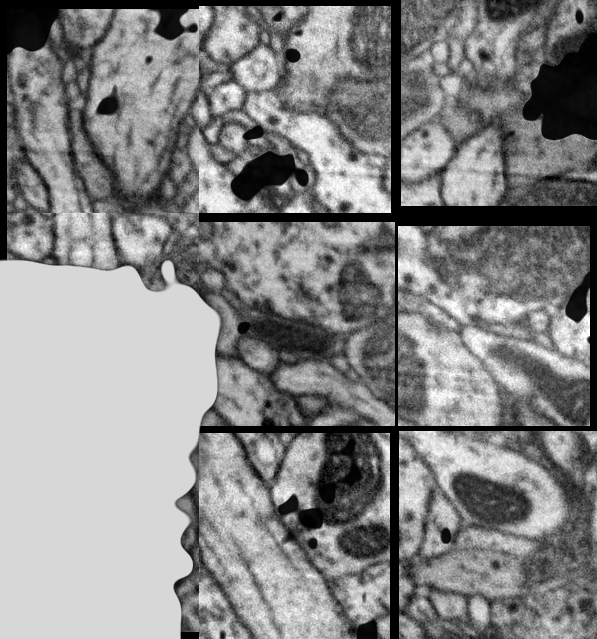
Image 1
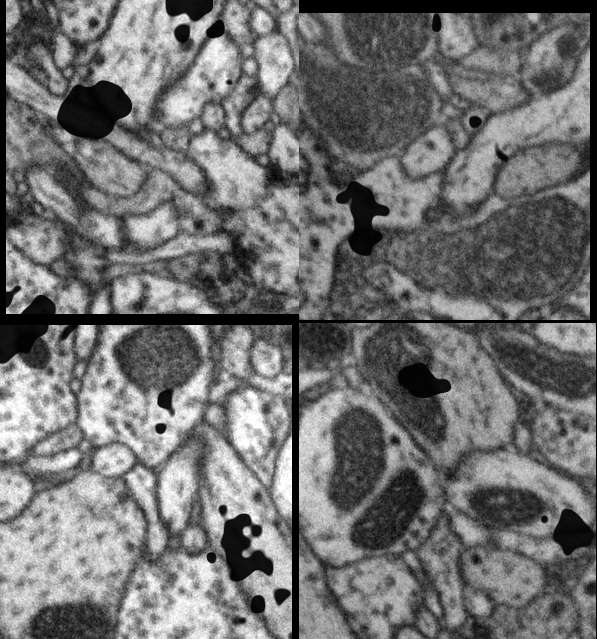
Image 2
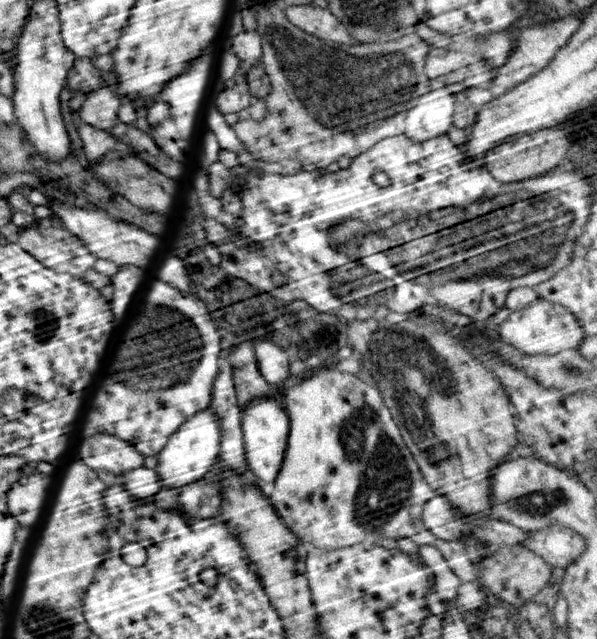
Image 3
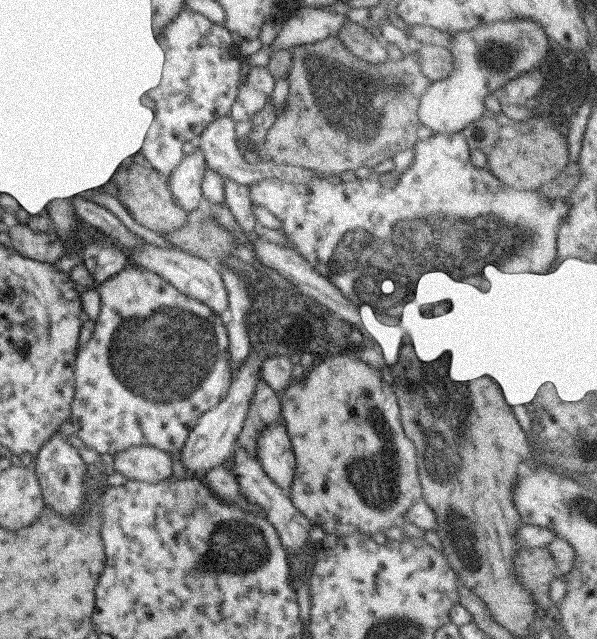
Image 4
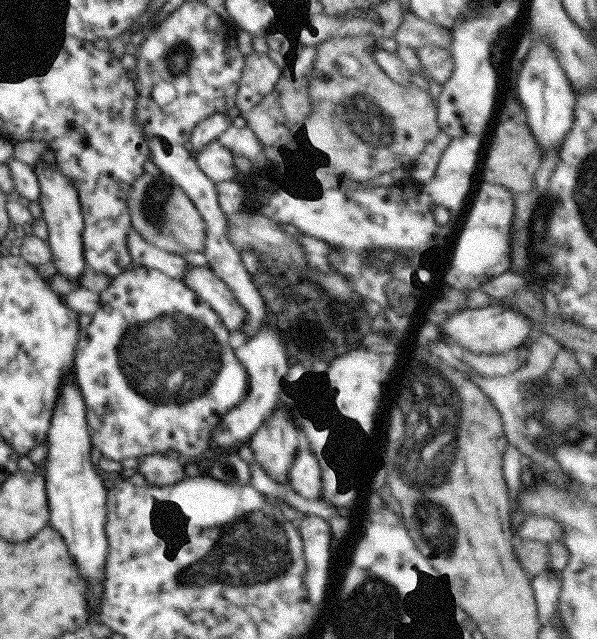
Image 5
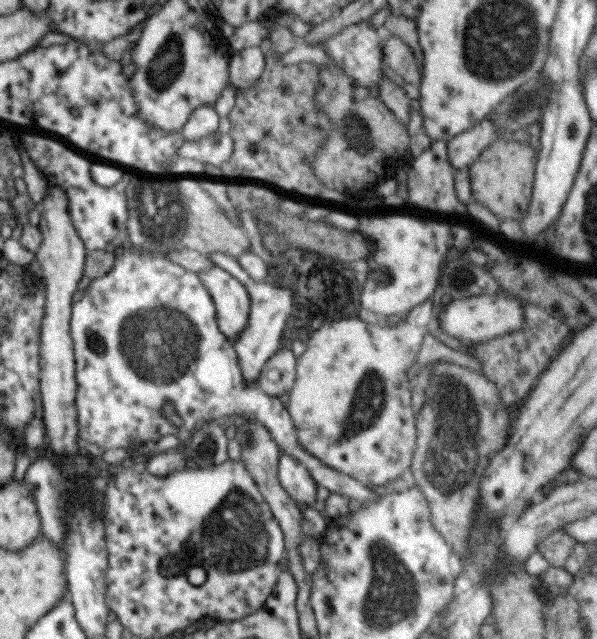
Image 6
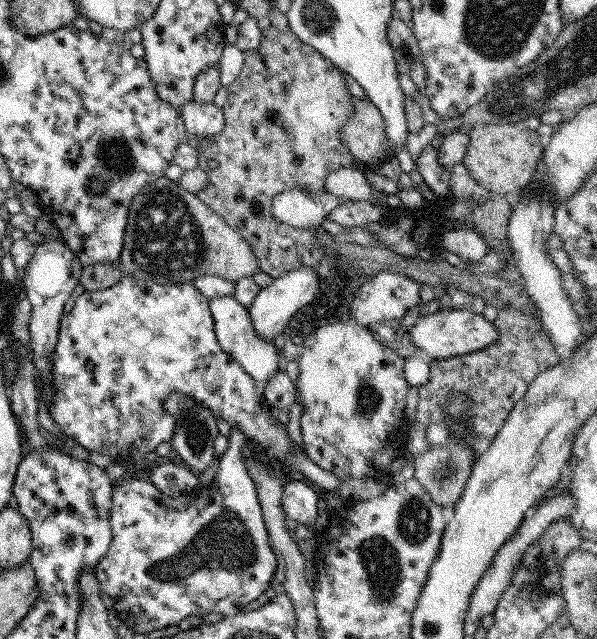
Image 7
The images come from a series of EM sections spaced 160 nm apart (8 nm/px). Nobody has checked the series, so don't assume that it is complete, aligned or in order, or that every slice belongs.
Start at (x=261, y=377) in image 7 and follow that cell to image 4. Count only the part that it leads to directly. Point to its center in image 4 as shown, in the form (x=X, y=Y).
(x=200, y=280)

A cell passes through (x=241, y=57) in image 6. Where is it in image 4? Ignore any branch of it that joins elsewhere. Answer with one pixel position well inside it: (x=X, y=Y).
(x=254, y=94)

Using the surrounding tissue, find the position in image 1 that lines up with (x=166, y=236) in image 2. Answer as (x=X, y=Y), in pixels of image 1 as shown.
(x=166, y=230)

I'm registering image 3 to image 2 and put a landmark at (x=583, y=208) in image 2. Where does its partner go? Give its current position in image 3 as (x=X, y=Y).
(x=582, y=192)

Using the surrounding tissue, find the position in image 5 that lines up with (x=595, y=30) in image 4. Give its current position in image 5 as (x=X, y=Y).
(x=578, y=24)

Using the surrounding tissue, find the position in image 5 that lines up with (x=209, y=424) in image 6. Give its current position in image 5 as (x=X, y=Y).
(x=219, y=437)

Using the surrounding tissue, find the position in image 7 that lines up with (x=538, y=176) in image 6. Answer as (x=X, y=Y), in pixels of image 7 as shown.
(x=543, y=158)

